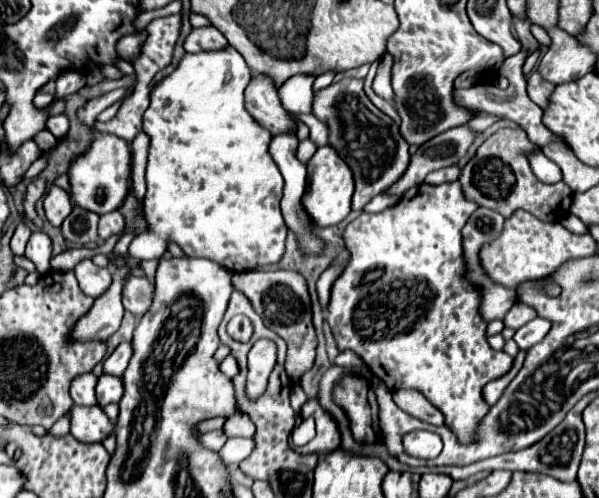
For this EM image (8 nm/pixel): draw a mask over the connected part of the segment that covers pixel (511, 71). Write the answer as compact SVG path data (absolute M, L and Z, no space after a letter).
M523 48L519 54L505 58L503 66L499 68L499 74L509 80L509 88L507 88L507 90L503 90L503 92L499 92L499 94L485 94L485 86L483 86L483 84L477 84L477 86L471 86L471 88L467 88L467 90L455 90L455 100L457 100L461 106L475 108L475 110L485 112L485 114L505 116L507 120L513 120L519 128L523 128L523 130L527 132L527 138L529 138L535 146L543 148L545 144L557 142L559 138L555 138L555 136L543 126L543 122L541 122L543 110L541 110L537 104L533 104L533 102L529 100L529 96L527 96L527 82L523 80L523 74L521 74L521 66L523 66L525 58L527 58L527 50Z

